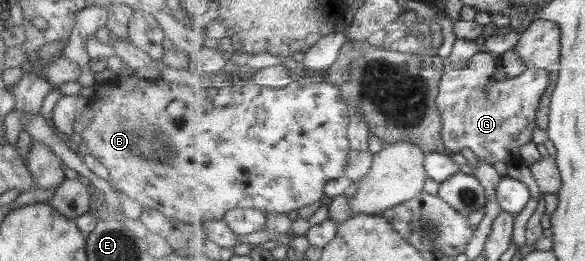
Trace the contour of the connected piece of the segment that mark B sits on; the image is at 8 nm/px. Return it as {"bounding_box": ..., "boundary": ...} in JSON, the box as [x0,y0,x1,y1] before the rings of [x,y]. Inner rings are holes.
{"bounding_box":[80,75,352,224],"boundary":[[[131,75],[122,80],[117,77],[108,82],[95,84],[94,96],[89,112],[92,117],[89,125],[81,131],[80,138],[85,152],[92,154],[108,170],[108,181],[122,195],[136,200],[143,209],[153,209],[159,211],[164,217],[175,219],[189,224],[204,224],[208,220],[223,220],[229,211],[236,208],[253,208],[267,214],[287,214],[295,212],[299,208],[305,208],[309,204],[322,202],[325,197],[325,186],[327,182],[346,176],[349,155],[352,152],[352,142],[349,138],[350,129],[350,107],[341,96],[341,89],[329,80],[313,82],[313,80],[300,79],[289,83],[286,87],[263,86],[249,81],[249,86],[231,86],[231,88],[219,88],[221,90],[221,104],[225,110],[183,110],[178,114],[170,113],[168,110],[147,110],[147,108],[159,108],[159,98],[165,102],[169,98],[175,98],[175,92],[179,94],[177,98],[181,100],[183,106],[195,106],[187,102],[205,102],[207,94],[209,98],[213,96],[213,90],[217,87],[212,83],[209,88],[179,88],[175,84],[169,84],[163,80],[139,80]]]}

